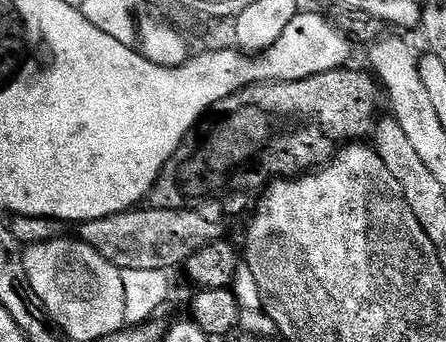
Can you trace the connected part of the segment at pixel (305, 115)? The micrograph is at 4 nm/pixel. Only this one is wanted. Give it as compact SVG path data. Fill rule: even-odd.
M339 69L337 71L325 71L319 75L313 75L307 79L300 81L279 81L279 83L255 83L248 87L243 87L234 95L229 95L224 102L219 103L216 108L218 115L211 114L209 117L203 117L198 120L198 124L193 131L186 136L186 139L176 149L176 153L166 163L166 167L160 173L160 177L154 182L148 196L149 206L156 209L176 209L177 211L188 211L191 209L201 208L202 202L209 195L217 195L222 197L229 192L243 191L250 193L258 193L263 190L271 181L277 180L279 177L301 177L307 173L313 172L315 169L321 169L338 154L343 145L349 144L351 141L366 141L374 134L376 120L379 118L378 112L378 95L380 99L380 84L369 70L350 71L351 69Z

